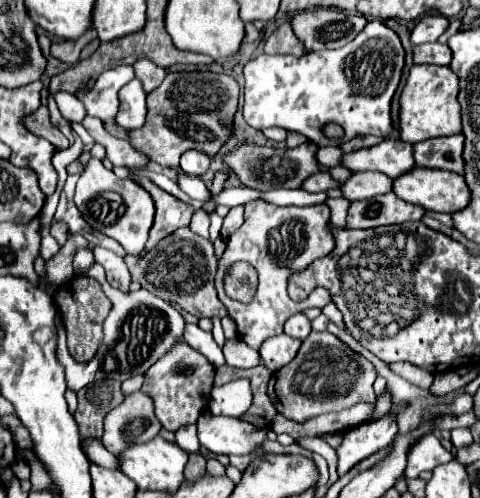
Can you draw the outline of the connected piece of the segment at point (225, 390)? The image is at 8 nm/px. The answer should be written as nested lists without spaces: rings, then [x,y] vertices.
[[[245,379],[213,387],[209,397],[209,411],[213,415],[241,417],[249,409],[249,405],[251,405],[251,385]]]

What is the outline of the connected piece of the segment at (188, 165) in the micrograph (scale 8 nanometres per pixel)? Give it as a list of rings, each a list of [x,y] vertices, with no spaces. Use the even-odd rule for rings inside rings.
[[[187,151],[181,157],[181,171],[191,177],[201,177],[209,169],[209,157],[201,151]]]

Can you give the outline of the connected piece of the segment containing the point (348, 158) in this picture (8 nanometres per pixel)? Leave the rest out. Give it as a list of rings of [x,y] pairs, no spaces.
[[[385,139],[379,145],[343,155],[343,165],[351,171],[381,171],[391,179],[415,169],[413,145],[401,139]]]

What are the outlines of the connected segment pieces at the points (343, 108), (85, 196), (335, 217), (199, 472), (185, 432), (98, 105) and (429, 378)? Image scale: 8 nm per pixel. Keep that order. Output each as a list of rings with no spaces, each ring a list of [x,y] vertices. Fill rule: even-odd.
[[[373,19],[365,25],[365,29],[345,47],[335,51],[313,51],[305,53],[301,57],[293,55],[259,55],[251,59],[243,73],[245,73],[245,105],[243,105],[243,117],[245,121],[255,129],[267,129],[267,127],[283,127],[287,131],[297,131],[305,135],[309,141],[313,141],[317,147],[339,147],[343,141],[351,141],[359,135],[377,135],[387,137],[393,131],[393,119],[391,119],[391,101],[397,91],[397,85],[401,81],[405,65],[405,49],[401,45],[399,35],[389,29],[385,23]],[[325,123],[337,123],[345,129],[343,139],[327,139],[321,133],[321,127]]]
[[[91,159],[89,165],[83,169],[79,181],[77,181],[75,205],[79,207],[85,221],[93,229],[97,229],[97,231],[113,237],[115,241],[119,241],[129,255],[139,255],[145,249],[149,229],[153,225],[155,205],[153,205],[153,199],[149,197],[149,193],[141,185],[137,185],[135,181],[131,181],[131,179],[123,181],[113,171],[105,169],[99,159]],[[119,197],[125,205],[125,213],[121,217],[119,217]]]
[[[329,199],[327,205],[331,207],[331,223],[335,227],[347,227],[347,209],[349,209],[349,201],[345,199]]]
[[[190,454],[187,465],[184,469],[184,476],[187,480],[193,481],[206,473],[207,460],[199,454]]]
[[[183,425],[181,429],[177,429],[175,439],[177,439],[177,445],[187,453],[197,453],[201,447],[197,441],[197,427],[195,425]]]
[[[121,65],[115,69],[107,69],[99,75],[97,83],[93,89],[87,89],[85,93],[79,95],[79,99],[85,105],[87,115],[99,117],[101,121],[113,121],[119,109],[119,99],[117,91],[133,79],[133,67]]]
[[[407,361],[391,363],[389,369],[391,369],[395,375],[407,379],[409,383],[413,383],[413,385],[417,385],[417,387],[421,387],[421,389],[429,389],[431,383],[433,383],[433,375],[431,375],[429,371],[413,365],[413,363],[407,363]]]

